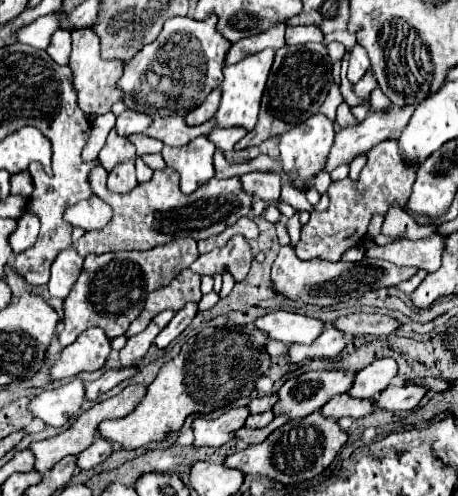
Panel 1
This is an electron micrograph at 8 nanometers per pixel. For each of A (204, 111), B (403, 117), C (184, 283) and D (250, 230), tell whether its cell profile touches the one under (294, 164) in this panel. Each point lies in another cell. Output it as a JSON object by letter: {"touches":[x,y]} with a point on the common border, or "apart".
{"A":"apart","B":{"touches":[329,151]},"C":"apart","D":"apart"}

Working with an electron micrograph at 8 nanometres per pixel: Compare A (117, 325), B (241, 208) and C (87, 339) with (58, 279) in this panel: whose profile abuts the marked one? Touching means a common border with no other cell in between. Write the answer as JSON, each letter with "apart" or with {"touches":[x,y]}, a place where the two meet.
{"A":{"touches":[76,281]},"B":{"touches":[78,253]},"C":"apart"}

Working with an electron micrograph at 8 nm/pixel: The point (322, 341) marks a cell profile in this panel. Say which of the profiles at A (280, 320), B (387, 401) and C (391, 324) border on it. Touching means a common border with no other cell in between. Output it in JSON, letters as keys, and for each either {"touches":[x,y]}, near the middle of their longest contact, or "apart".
{"A":{"touches":[312,341]},"B":"apart","C":{"touches":[340,329]}}

